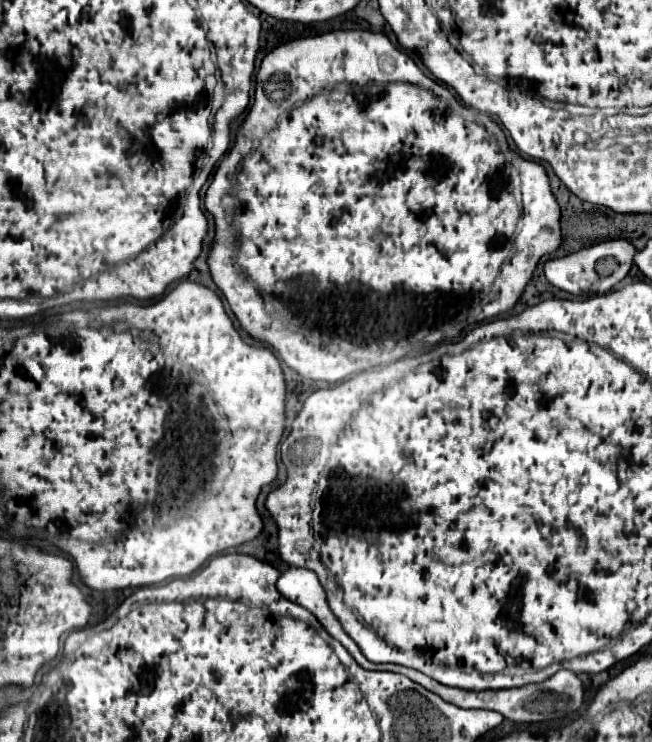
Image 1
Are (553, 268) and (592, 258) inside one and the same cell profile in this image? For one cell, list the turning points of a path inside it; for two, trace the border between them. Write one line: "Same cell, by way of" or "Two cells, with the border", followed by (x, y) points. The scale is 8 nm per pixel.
Same cell, by way of (573, 261)

